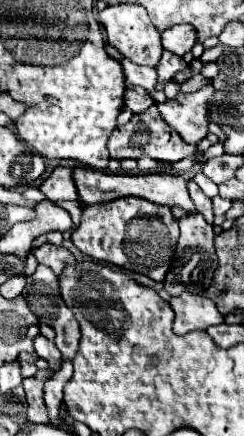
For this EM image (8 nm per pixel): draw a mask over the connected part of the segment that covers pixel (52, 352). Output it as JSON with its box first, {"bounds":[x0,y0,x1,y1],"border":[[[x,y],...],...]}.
{"bounds":[34,336,62,372],"border":[[[38,336],[38,338],[34,340],[34,348],[36,348],[36,354],[38,354],[42,360],[48,362],[48,366],[50,366],[52,372],[60,370],[62,356],[60,356],[60,352],[58,352],[58,348],[56,348],[56,344],[54,344],[52,340],[46,340],[44,336]]]}

